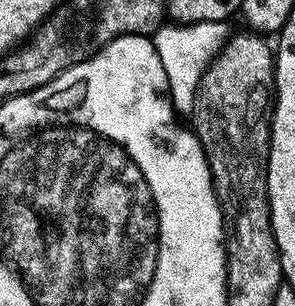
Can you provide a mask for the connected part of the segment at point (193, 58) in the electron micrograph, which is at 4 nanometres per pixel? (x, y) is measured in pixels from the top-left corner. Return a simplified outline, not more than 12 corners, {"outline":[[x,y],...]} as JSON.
{"outline":[[223,20],[152,33],[172,107],[194,110],[204,72],[230,39]]}

